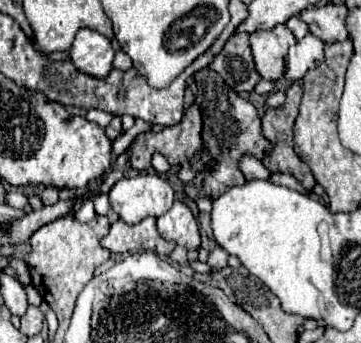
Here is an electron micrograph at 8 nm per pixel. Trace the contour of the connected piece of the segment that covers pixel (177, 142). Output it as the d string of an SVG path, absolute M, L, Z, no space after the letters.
M193 104L191 108L185 110L185 116L183 120L177 124L177 126L171 126L171 128L165 128L161 132L145 132L141 136L137 136L133 140L133 144L129 146L127 150L127 156L129 156L129 164L133 170L147 170L151 168L151 156L155 152L163 154L171 166L177 166L177 164L183 164L185 160L191 160L195 154L199 154L203 150L203 138L201 138L201 130L203 130L203 122L201 122L201 112L199 108Z

